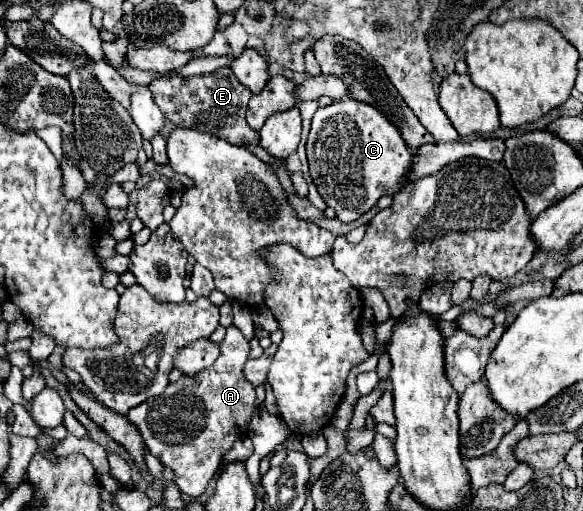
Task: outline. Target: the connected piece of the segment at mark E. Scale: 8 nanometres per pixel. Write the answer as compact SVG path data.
M223 67L211 75L203 77L161 77L149 85L157 107L163 115L179 127L193 127L201 133L209 133L215 137L225 139L231 145L245 145L253 143L259 145L259 133L251 131L245 121L247 101L251 97L249 89L243 87L229 67Z

